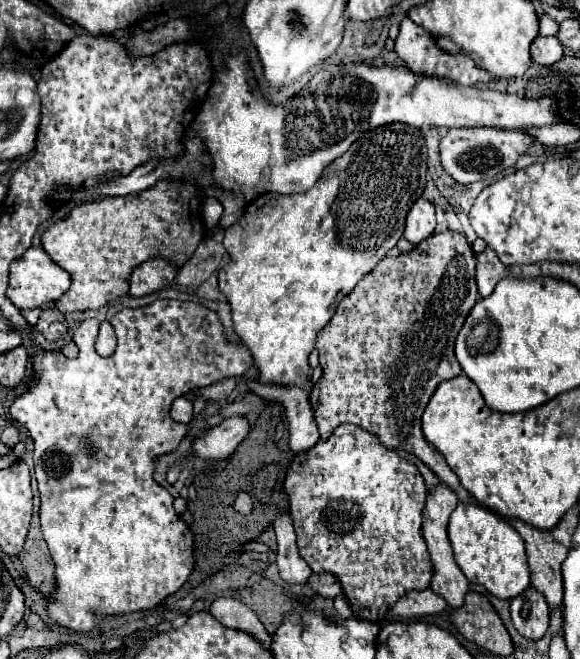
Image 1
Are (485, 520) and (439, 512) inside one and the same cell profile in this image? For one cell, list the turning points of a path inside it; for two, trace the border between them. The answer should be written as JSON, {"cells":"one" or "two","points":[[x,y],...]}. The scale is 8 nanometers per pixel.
{"cells":"two","points":[[459,502],[454,512],[450,515],[447,532],[456,563],[458,563],[470,583]]}

